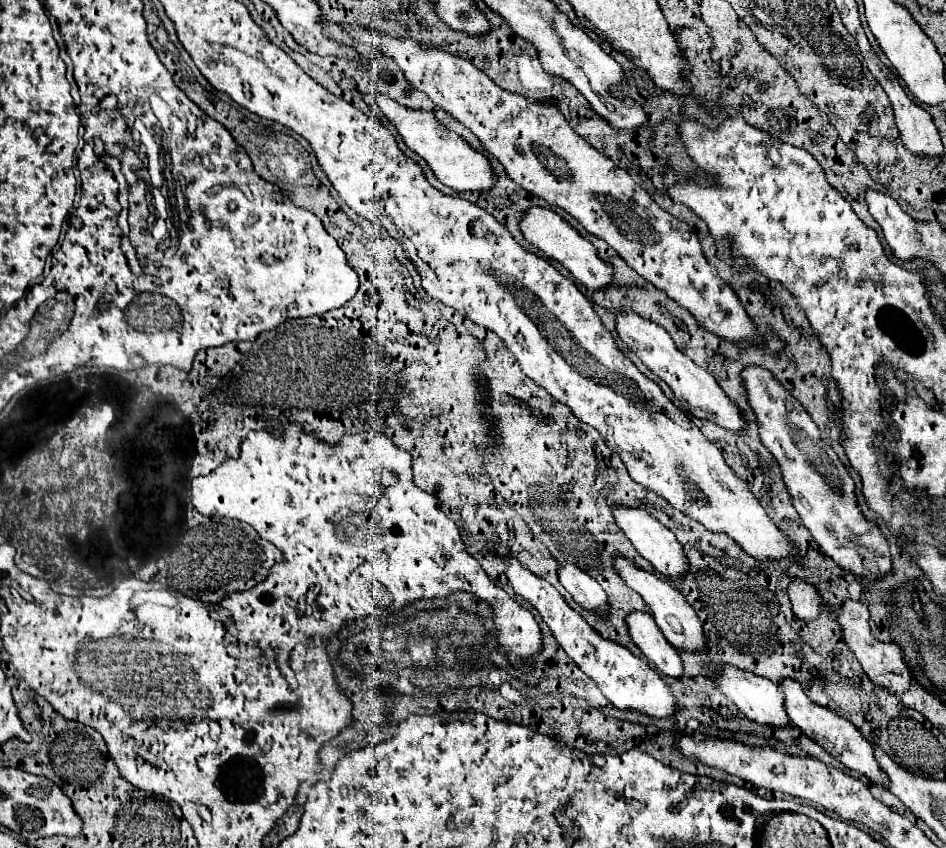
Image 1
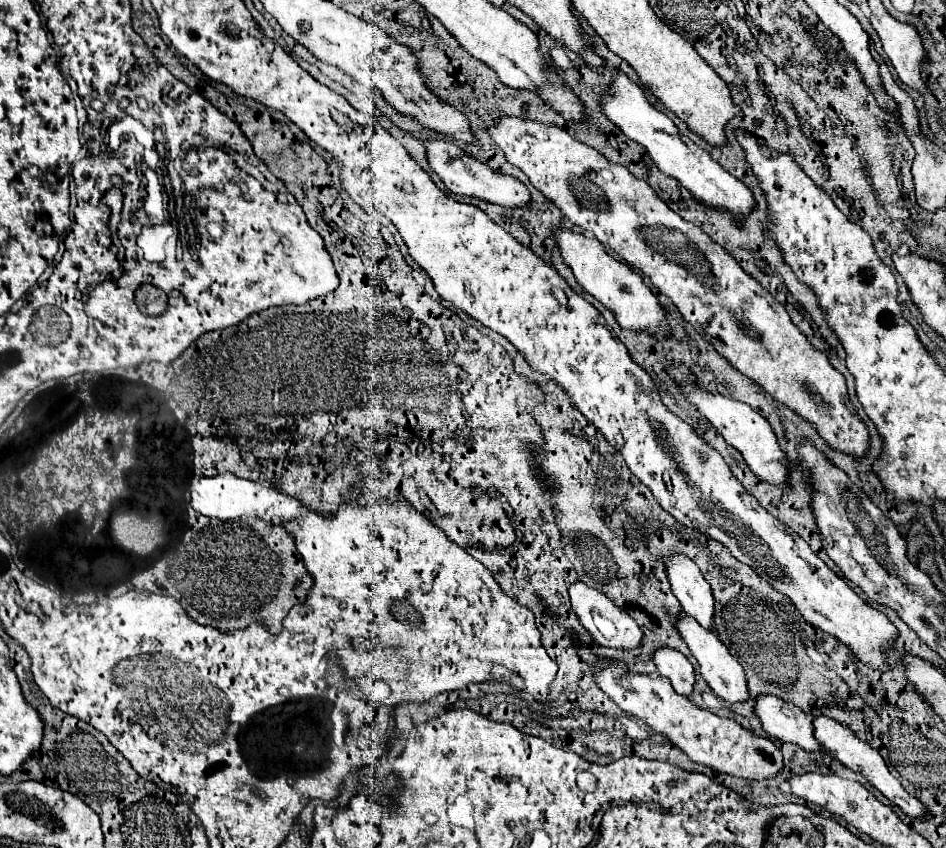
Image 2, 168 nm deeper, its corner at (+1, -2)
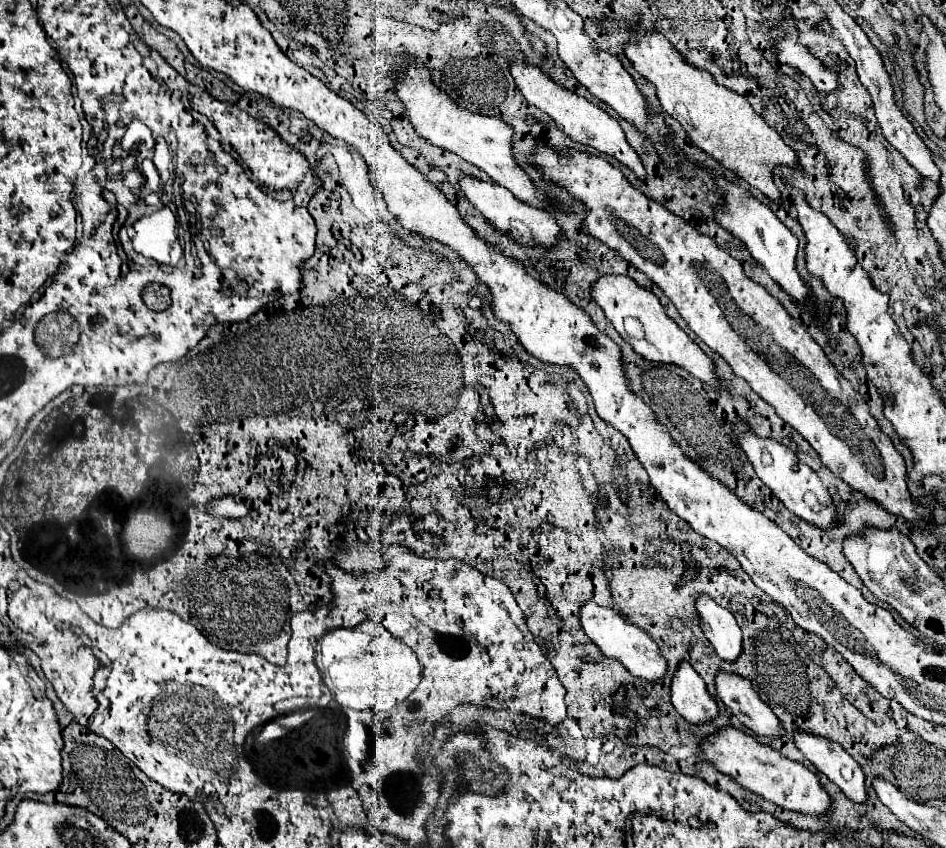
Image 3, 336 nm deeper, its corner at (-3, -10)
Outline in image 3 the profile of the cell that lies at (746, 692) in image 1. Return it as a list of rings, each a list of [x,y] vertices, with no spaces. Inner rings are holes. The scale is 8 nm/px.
[[[796,732],[794,744],[804,752],[804,756],[816,766],[818,772],[826,774],[840,790],[856,804],[868,802],[866,776],[860,764],[846,754],[836,742],[810,736],[808,732]]]

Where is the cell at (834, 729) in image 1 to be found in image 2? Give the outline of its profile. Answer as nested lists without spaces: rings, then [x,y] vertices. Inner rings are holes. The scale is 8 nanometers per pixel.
[[[818,716],[818,718],[812,718],[812,726],[814,726],[814,738],[824,746],[824,750],[832,756],[832,758],[836,758],[840,764],[844,764],[846,768],[850,768],[850,770],[854,770],[854,772],[860,772],[876,790],[880,790],[892,804],[896,804],[898,808],[902,808],[902,812],[904,814],[908,814],[908,816],[912,816],[912,818],[920,818],[920,816],[924,816],[924,806],[922,806],[922,802],[918,802],[914,796],[910,796],[904,788],[902,788],[902,784],[892,776],[892,772],[888,770],[888,764],[886,764],[886,760],[880,756],[880,752],[878,750],[874,750],[868,742],[864,742],[864,740],[860,740],[858,736],[854,736],[854,732],[846,726],[846,724],[840,724],[840,722],[836,722],[836,720],[832,720],[832,718],[826,718],[826,716]]]

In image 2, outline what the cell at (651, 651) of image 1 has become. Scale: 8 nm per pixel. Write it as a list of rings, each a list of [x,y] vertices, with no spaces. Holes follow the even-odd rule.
[[[668,646],[656,648],[652,654],[652,660],[658,668],[658,672],[666,678],[670,678],[674,690],[682,696],[690,696],[694,690],[694,668],[688,662],[688,658]]]

